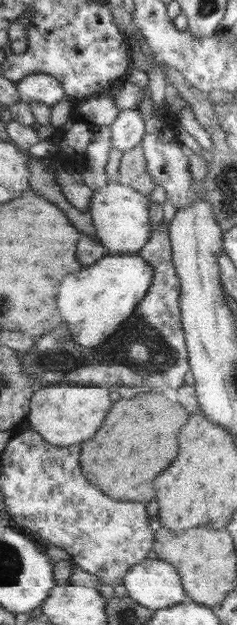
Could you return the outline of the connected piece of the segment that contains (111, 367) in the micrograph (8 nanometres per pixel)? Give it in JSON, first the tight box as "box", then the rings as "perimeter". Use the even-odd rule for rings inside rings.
{"box":[22,221,191,392],"perimeter":[[[171,221],[168,224],[162,222],[160,227],[153,230],[150,240],[141,248],[139,252],[143,259],[146,259],[154,269],[154,278],[147,295],[134,311],[132,318],[125,323],[114,338],[104,343],[101,347],[91,349],[83,347],[72,340],[71,332],[64,323],[53,331],[47,332],[42,336],[36,337],[36,344],[33,349],[22,352],[22,365],[24,369],[40,379],[45,385],[57,384],[79,384],[80,386],[101,386],[123,385],[125,387],[150,387],[157,392],[165,389],[179,389],[185,385],[185,375],[191,371],[190,354],[186,344],[186,331],[183,328],[182,307],[180,306],[181,297],[181,278],[177,273],[173,263],[172,241],[170,238]]]}

